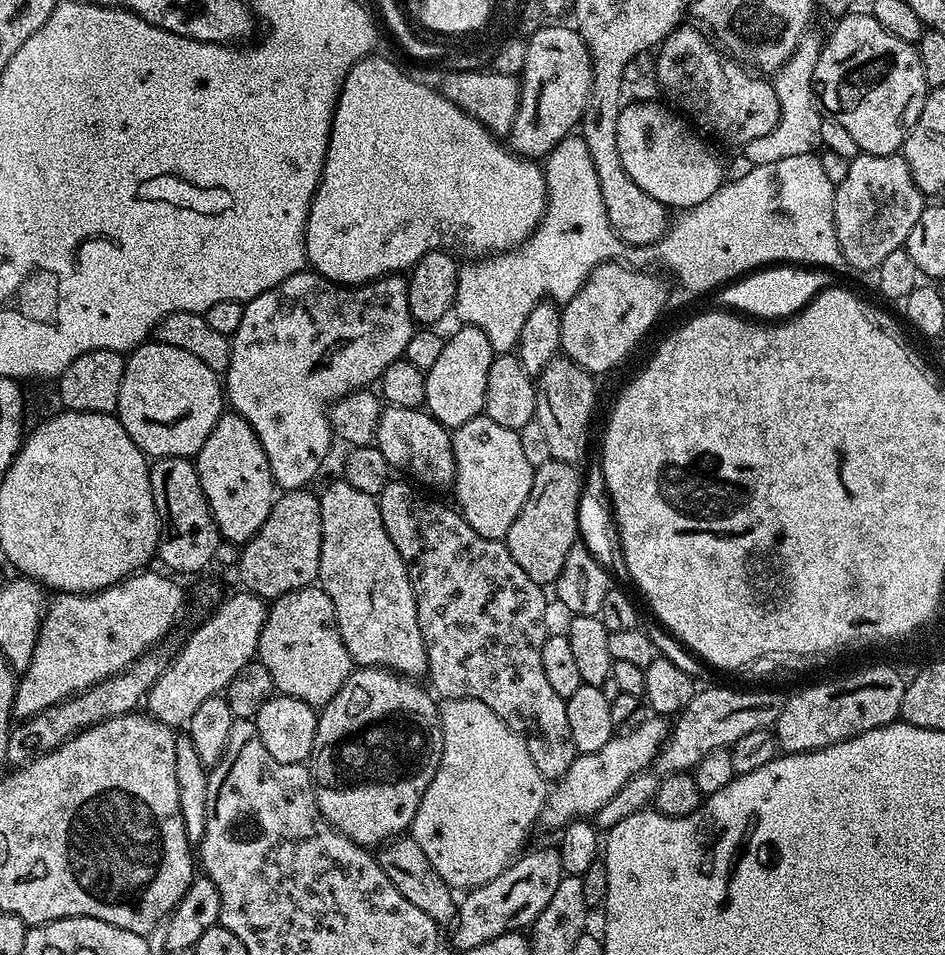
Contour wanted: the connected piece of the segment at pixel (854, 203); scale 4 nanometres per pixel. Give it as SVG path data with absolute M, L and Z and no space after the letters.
M860 153L849 161L845 181L835 185L835 233L847 267L872 272L882 259L903 247L926 207L903 155Z

